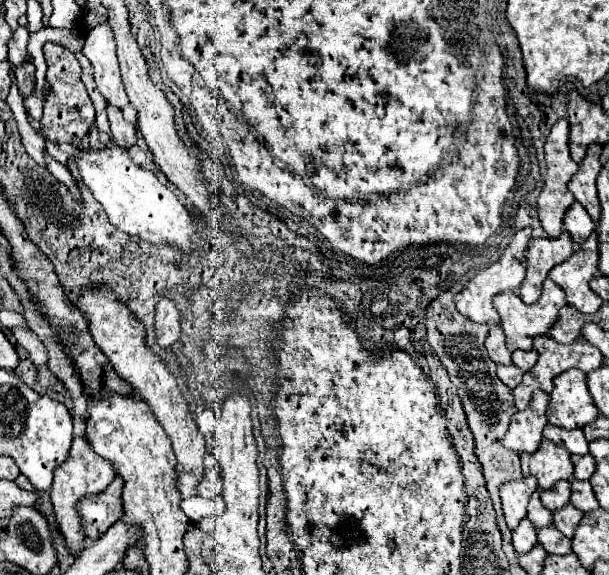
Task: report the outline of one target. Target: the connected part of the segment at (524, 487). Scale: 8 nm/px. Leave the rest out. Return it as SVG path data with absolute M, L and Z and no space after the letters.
M528 476L528 478L520 478L520 480L512 480L512 482L504 482L500 486L500 500L502 500L502 510L504 510L504 518L510 530L514 530L520 522L520 518L524 518L524 510L528 506L528 498L530 494L536 490L536 478Z

